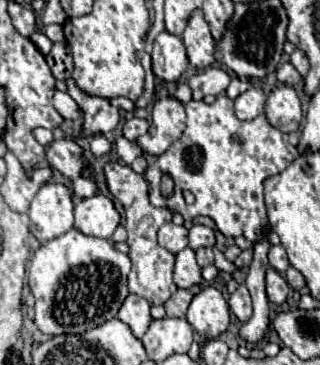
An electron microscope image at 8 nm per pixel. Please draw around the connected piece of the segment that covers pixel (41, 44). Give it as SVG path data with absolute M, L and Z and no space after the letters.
M36 32L36 34L32 34L32 36L30 36L30 40L34 42L35 46L43 55L49 53L53 45L53 43L48 40L44 34L42 34L42 32Z

